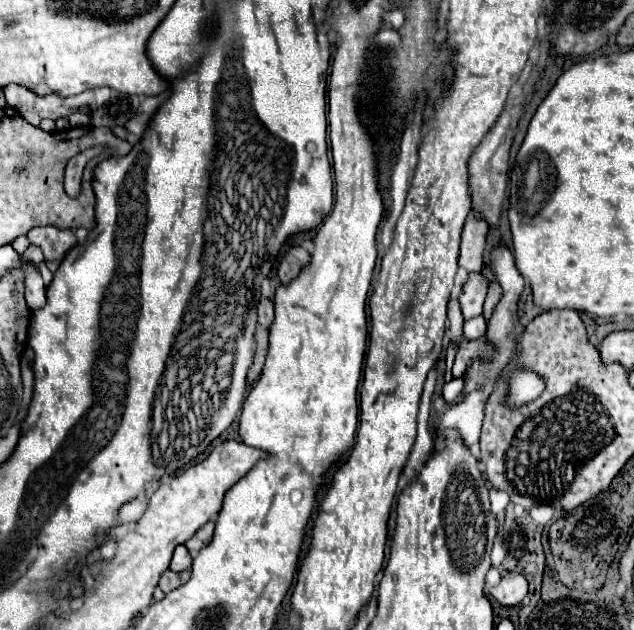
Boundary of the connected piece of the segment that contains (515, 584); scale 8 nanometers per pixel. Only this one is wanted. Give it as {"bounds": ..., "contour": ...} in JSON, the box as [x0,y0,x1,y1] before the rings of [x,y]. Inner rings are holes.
{"bounds":[490,573,528,607],"contour":[[[508,573],[490,593],[496,597],[498,603],[508,607],[518,607],[522,605],[522,599],[528,595],[528,581],[524,579],[524,575]]]}

